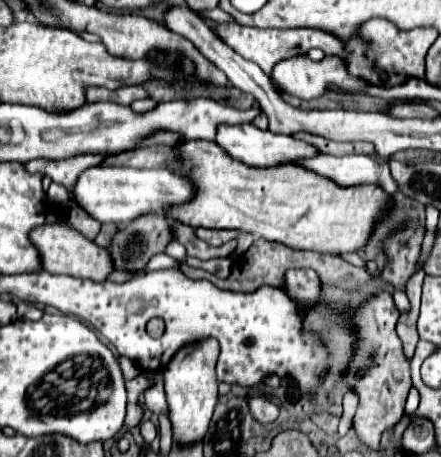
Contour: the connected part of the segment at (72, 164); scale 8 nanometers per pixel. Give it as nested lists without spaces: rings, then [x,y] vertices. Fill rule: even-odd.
[[[81,153],[69,159],[61,159],[61,161],[51,161],[51,159],[33,159],[29,163],[25,163],[27,171],[43,171],[47,173],[47,177],[51,177],[55,183],[61,183],[67,191],[71,187],[71,183],[75,183],[75,177],[81,175],[83,169],[93,167],[103,163],[105,157],[115,155],[115,153]]]

